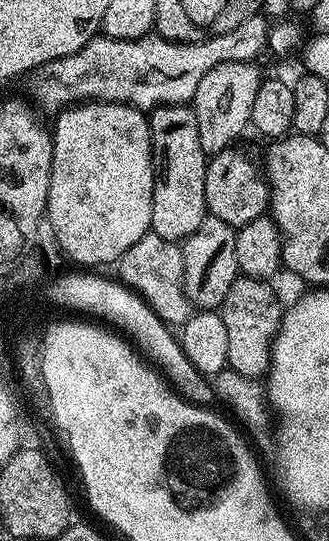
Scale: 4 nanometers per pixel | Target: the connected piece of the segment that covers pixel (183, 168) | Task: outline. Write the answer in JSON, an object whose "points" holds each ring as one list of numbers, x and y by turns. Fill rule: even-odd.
{"points":[[190,105,156,106,150,111,147,126,151,130,151,162,155,165,150,233,182,244,209,216,205,200,209,156,201,148,197,116]]}

